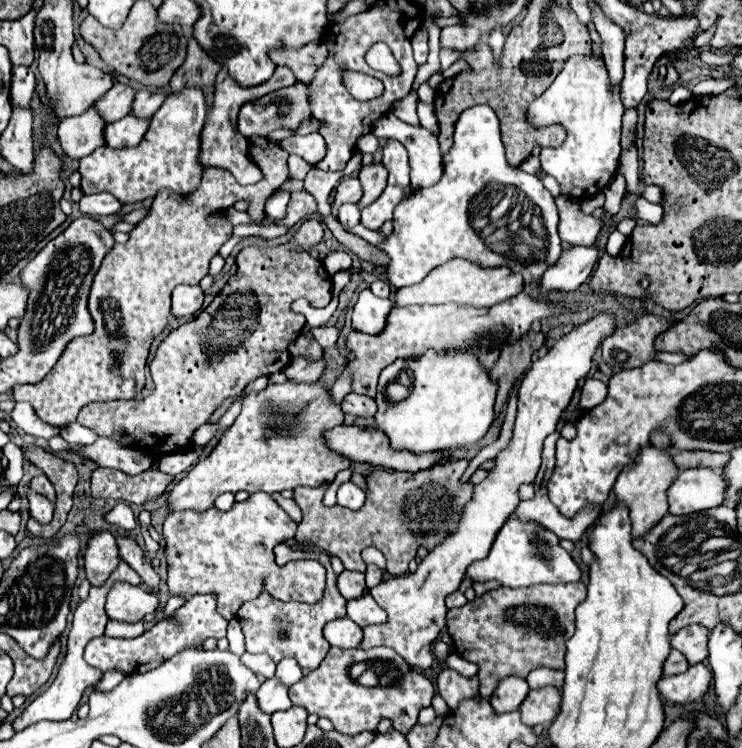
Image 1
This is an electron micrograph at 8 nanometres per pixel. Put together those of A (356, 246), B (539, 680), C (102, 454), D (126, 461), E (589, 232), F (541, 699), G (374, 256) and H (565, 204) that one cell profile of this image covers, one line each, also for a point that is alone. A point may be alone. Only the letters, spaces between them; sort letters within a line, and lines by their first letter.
A G
B
C D
E H
F

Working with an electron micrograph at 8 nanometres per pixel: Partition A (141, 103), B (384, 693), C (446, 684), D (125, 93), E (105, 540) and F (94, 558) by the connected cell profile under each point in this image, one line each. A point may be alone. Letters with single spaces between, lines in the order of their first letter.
A
B
C
D
E F

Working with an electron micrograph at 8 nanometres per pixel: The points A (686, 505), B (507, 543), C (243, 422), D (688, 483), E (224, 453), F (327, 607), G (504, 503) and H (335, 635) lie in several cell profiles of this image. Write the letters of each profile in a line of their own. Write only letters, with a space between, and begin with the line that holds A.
A D
B
C E
F
G
H

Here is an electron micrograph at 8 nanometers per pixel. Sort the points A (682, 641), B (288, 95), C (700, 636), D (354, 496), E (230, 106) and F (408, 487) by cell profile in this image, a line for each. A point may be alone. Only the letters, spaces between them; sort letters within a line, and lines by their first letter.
A C
B
D
E
F

